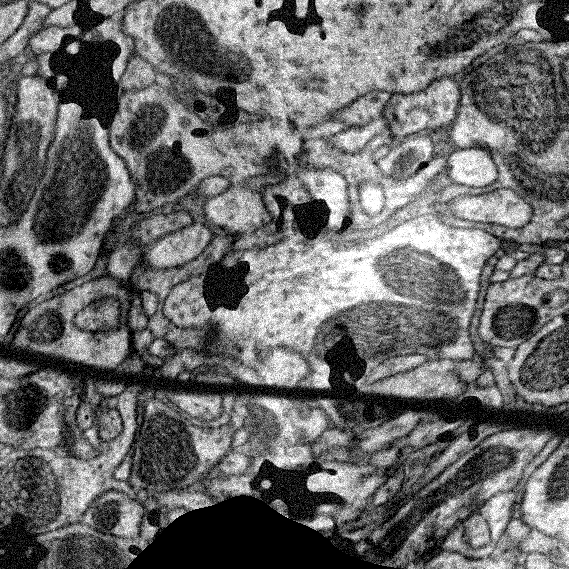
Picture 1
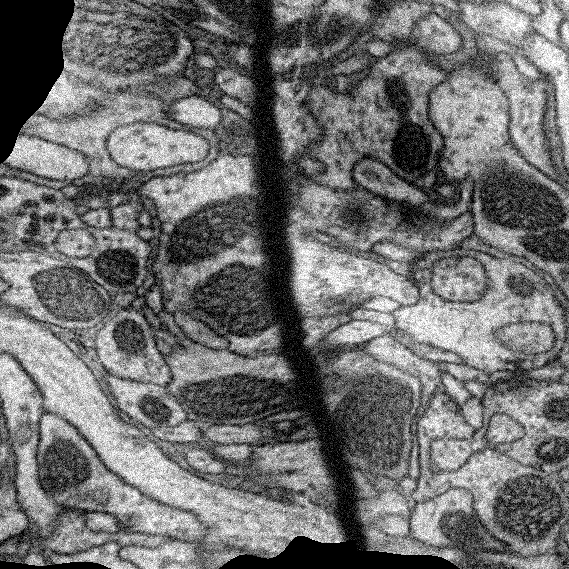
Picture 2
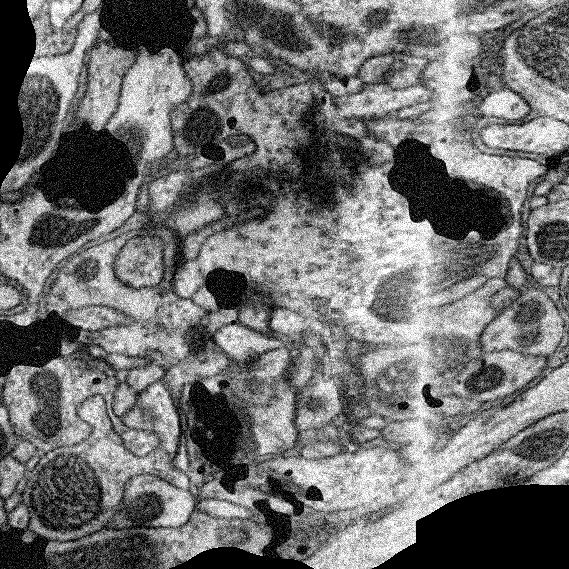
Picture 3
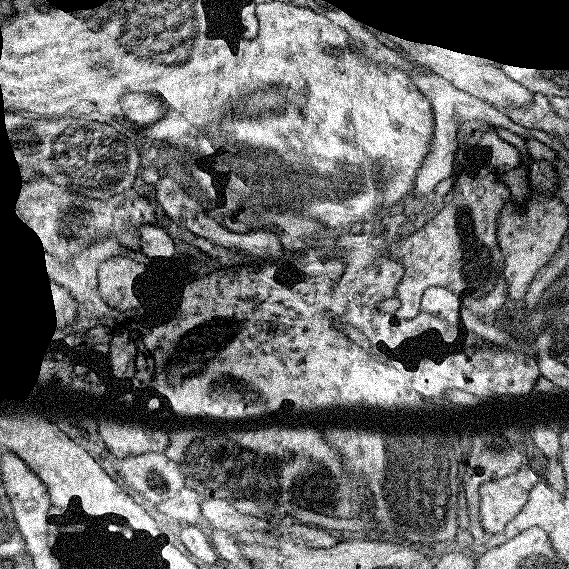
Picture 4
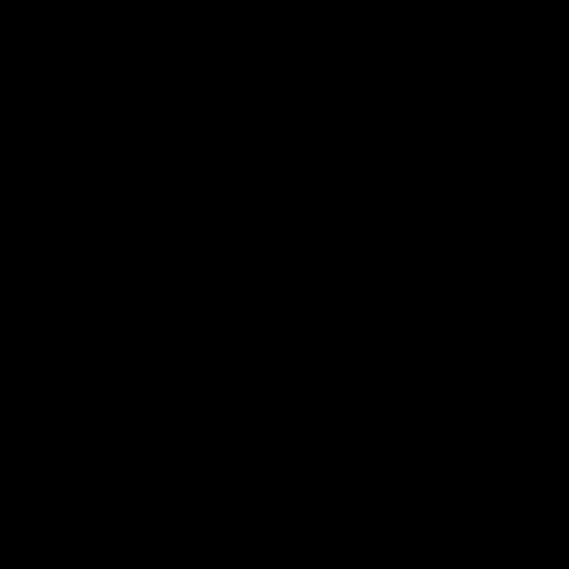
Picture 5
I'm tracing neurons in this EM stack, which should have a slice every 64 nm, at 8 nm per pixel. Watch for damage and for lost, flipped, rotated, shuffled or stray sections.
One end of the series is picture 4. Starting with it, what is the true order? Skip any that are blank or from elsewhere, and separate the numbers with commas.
4, 2, 3, 1

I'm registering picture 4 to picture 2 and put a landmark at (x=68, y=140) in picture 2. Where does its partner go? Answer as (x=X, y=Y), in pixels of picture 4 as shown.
(x=65, y=275)

